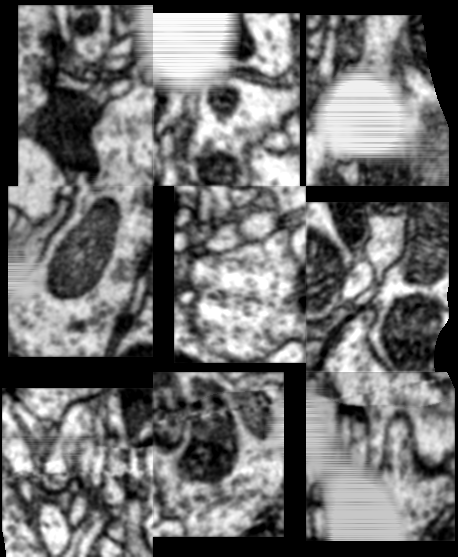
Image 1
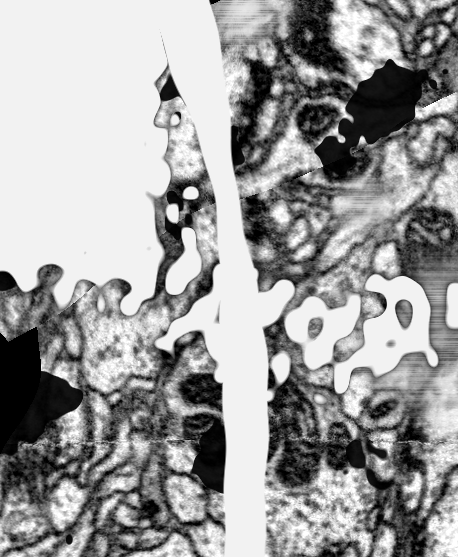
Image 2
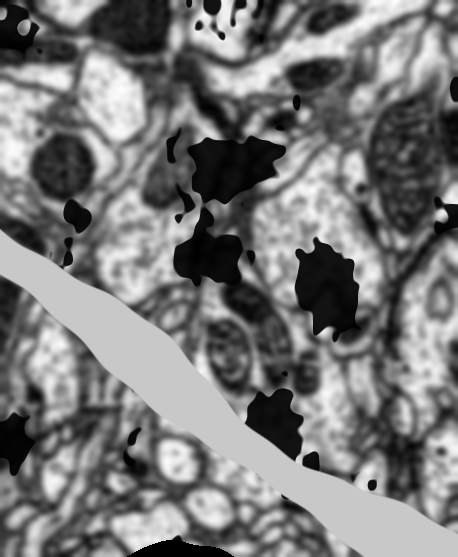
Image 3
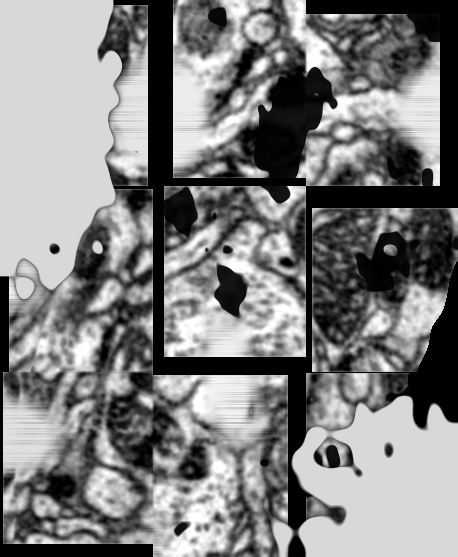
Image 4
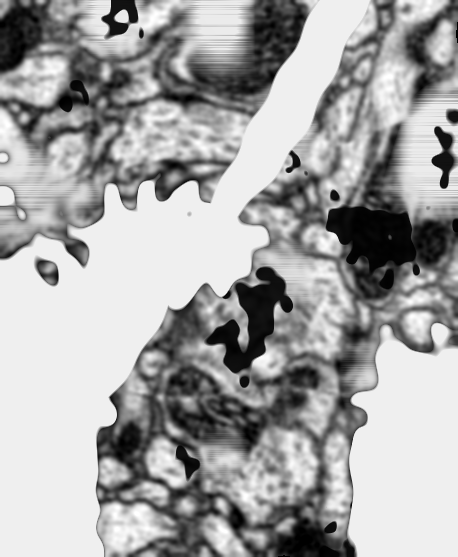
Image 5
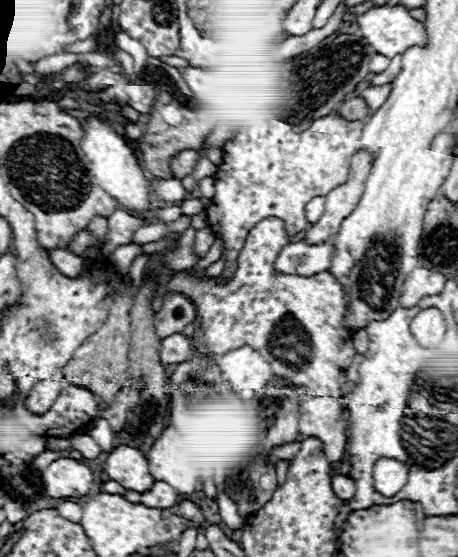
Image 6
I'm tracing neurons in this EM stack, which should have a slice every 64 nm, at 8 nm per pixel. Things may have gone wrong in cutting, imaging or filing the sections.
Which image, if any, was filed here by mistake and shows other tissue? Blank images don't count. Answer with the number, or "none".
none

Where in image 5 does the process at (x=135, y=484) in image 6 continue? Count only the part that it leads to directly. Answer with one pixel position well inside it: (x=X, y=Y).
(x=111, y=473)

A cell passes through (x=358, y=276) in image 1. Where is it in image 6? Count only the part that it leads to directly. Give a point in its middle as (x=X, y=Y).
(x=423, y=282)

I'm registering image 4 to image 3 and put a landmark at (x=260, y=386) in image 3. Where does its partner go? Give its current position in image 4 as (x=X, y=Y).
(x=153, y=473)

